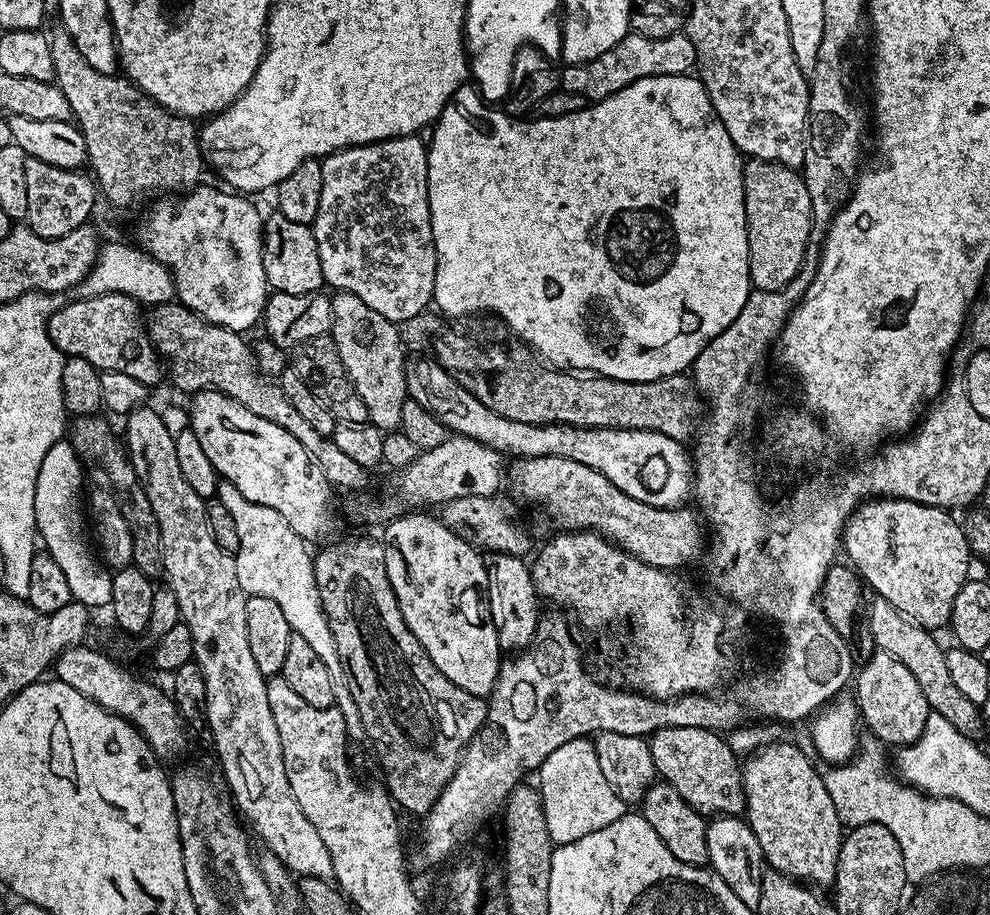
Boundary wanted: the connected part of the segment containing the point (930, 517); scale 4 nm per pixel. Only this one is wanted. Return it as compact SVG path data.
M872 498L867 502L861 503L849 515L844 525L844 535L842 537L842 552L846 557L847 563L860 573L860 579L864 581L869 589L873 588L876 596L886 598L886 602L890 602L890 606L894 606L903 616L909 616L911 620L922 625L926 629L934 629L947 625L952 619L952 607L954 606L954 598L958 598L958 590L962 590L964 581L969 579L968 560L970 561L970 553L968 551L968 543L964 537L964 531L960 529L960 520L957 519L951 511L935 508L934 506L926 506L918 502L910 502L909 500L889 500L887 498Z

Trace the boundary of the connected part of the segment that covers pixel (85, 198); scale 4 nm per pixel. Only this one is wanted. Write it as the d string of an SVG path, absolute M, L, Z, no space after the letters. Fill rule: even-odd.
M26 158L26 221L27 227L47 240L62 238L78 226L89 223L88 215L98 198L98 188L87 171L50 166L38 158Z

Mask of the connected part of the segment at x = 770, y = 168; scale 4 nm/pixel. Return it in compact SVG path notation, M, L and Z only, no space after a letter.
M749 159L744 164L744 205L753 289L776 292L801 275L800 267L808 252L808 235L811 237L814 232L812 195L797 169L769 160Z

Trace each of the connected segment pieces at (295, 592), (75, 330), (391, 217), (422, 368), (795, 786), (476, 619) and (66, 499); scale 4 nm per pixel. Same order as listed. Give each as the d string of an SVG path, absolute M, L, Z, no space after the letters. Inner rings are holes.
M227 482L217 483L217 488L215 495L222 502L222 506L226 506L226 511L232 515L233 521L235 523L236 529L238 530L238 550L234 553L236 558L236 573L238 574L238 586L242 586L242 590L244 591L245 596L262 596L264 598L274 598L274 602L278 602L278 607L282 609L282 614L286 614L286 622L290 622L290 626L292 627L293 633L297 636L301 636L302 638L306 638L306 643L314 649L314 654L318 654L318 658L322 658L322 662L326 662L326 670L330 670L330 682L332 683L332 693L334 694L334 698L336 699L336 703L334 705L340 713L342 714L342 718L346 718L346 726L348 727L348 735L349 737L358 738L364 736L364 727L362 726L362 722L360 721L360 715L358 714L358 706L354 706L354 698L350 694L350 688L348 686L348 682L346 679L346 673L344 671L344 664L340 660L340 655L338 654L338 650L334 646L334 634L330 630L330 622L326 618L326 614L324 613L324 607L322 606L322 602L320 601L320 595L318 594L318 586L316 585L316 579L314 578L314 566L312 565L314 556L310 551L308 553L309 545L300 537L298 534L294 534L294 530L290 530L290 522L286 522L286 518L282 518L282 514L278 514L278 510L270 510L270 506L258 506L258 502L250 502L250 498L246 498L242 495L239 490L233 486L233 484L229 484Z
M107 292L101 296L76 298L73 304L67 304L57 308L56 313L48 319L50 338L54 342L54 346L58 346L58 350L63 352L65 357L84 358L100 372L118 370L118 374L130 374L130 378L138 378L138 382L149 386L155 386L159 382L160 372L162 376L162 361L151 338L148 337L146 316L137 300L126 294Z
M419 135L399 136L389 140L379 140L373 144L359 144L353 148L341 148L332 152L322 160L322 202L318 202L316 223L311 225L312 233L318 242L318 258L322 258L322 274L325 285L329 289L341 292L353 292L382 314L382 318L393 322L407 322L421 315L427 304L433 303L434 278L436 277L436 247L432 237L432 223L430 222L430 202L428 201L428 149L425 141Z
M420 356L417 360L409 359L406 364L406 386L409 397L418 402L418 406L426 406L430 414L434 414L444 423L449 433L465 436L471 440L482 442L501 454L514 452L514 456L557 456L570 458L574 462L582 462L582 466L590 466L590 470L598 470L618 490L622 490L630 498L638 502L646 502L655 508L674 508L685 503L684 500L693 495L694 465L690 452L681 441L670 438L666 434L647 432L646 430L626 430L625 428L575 428L565 424L531 424L530 422L510 422L510 418L502 418L502 414L494 414L494 410L486 410L474 394L470 394L450 374L446 374L443 366L435 359Z
M773 742L743 761L746 819L762 846L769 869L791 876L808 886L835 885L840 844L845 833L834 810L833 799L823 785L810 756L795 743Z
M424 510L410 511L406 516L389 519L383 525L386 578L390 578L390 586L398 598L398 610L402 610L406 626L410 626L410 634L422 642L422 650L426 650L430 662L434 662L434 666L438 666L438 670L442 670L442 674L454 682L454 686L462 686L466 694L487 697L496 685L502 653L490 618L485 557L461 536L454 534L454 530L447 528L439 515L427 516Z
M62 438L54 442L50 450L46 450L46 458L42 458L42 467L38 469L38 482L34 486L36 530L42 541L43 551L52 556L54 562L58 562L62 574L66 574L73 601L85 604L89 610L107 609L112 603L112 572L90 543L90 532L86 527L86 508L85 505L84 508L80 505L80 491L84 488L83 467L85 468L85 465L72 448L71 439Z

